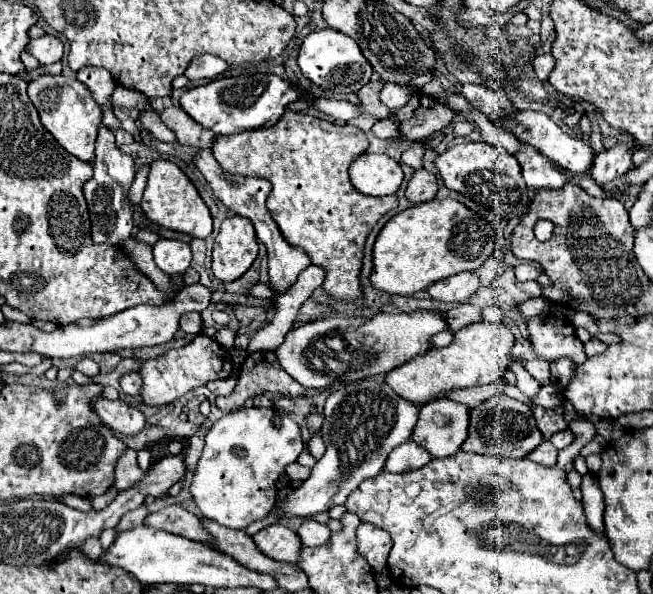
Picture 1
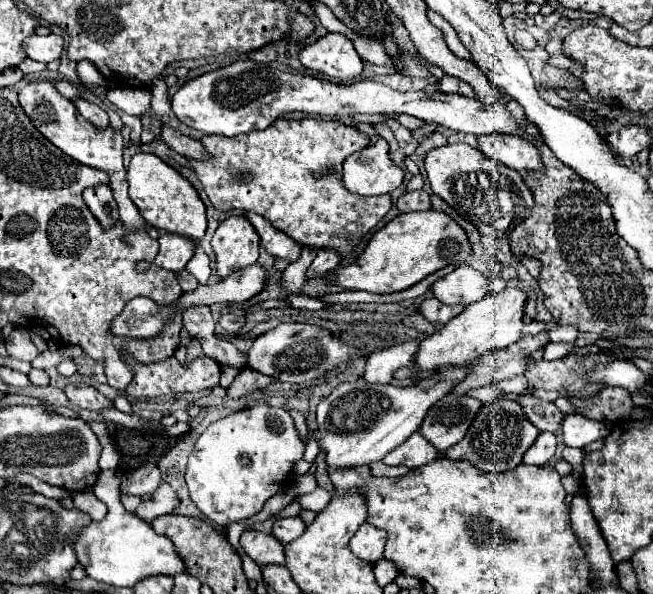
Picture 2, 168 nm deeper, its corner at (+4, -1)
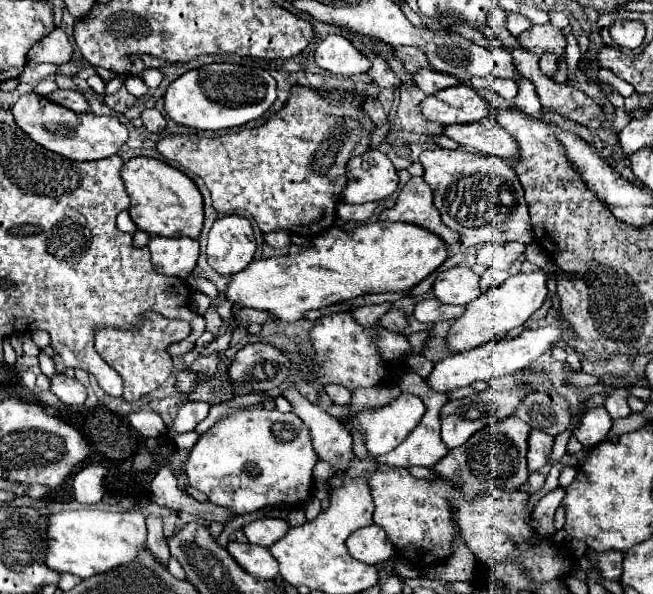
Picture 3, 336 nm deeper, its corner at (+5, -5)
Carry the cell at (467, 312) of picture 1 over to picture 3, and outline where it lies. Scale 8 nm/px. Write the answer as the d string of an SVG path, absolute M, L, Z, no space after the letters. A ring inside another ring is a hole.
M421 299L415 305L413 317L423 323L437 323L437 321L457 319L457 317L461 317L463 311L465 311L463 305L445 305L437 299Z

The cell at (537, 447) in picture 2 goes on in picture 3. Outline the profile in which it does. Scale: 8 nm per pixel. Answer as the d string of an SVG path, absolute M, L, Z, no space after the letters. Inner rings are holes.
M531 431L529 453L527 453L529 471L537 471L543 465L547 465L551 449L553 449L553 437L549 437L547 433L541 433L541 431Z

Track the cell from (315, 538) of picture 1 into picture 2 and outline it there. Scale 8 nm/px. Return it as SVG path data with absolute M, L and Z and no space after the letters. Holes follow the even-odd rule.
M290 517L290 519L276 519L272 525L272 535L282 541L282 543L290 543L294 539L298 539L304 533L306 525L300 517Z

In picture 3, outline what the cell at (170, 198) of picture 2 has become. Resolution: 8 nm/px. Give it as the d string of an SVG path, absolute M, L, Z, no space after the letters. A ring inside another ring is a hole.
M135 157L123 165L121 177L131 197L131 219L139 229L151 235L199 239L203 229L203 199L197 185L185 173L157 159Z

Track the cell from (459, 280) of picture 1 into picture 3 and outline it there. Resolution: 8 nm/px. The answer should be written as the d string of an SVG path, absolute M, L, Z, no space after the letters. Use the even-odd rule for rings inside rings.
M453 267L439 273L433 283L433 293L441 303L467 305L481 295L479 277L467 267Z

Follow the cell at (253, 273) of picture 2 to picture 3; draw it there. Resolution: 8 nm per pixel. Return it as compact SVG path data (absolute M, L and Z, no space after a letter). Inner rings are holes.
M377 221L353 231L333 227L313 239L311 251L253 261L231 277L225 297L241 307L271 311L281 321L297 321L309 309L323 309L365 293L409 291L441 267L447 257L445 241L419 225Z

